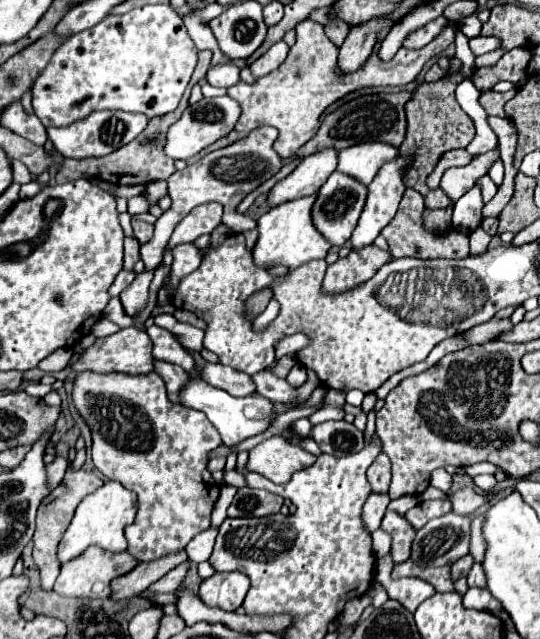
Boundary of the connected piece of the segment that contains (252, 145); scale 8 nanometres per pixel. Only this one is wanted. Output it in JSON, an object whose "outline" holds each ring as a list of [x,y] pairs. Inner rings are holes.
{"outline":[[[257,127],[247,137],[243,137],[241,141],[237,141],[237,143],[225,147],[225,149],[219,149],[219,151],[213,151],[213,153],[205,155],[199,163],[187,165],[183,171],[175,171],[167,179],[169,197],[171,197],[173,203],[157,219],[153,239],[149,243],[141,245],[141,259],[145,263],[145,271],[155,271],[161,265],[163,247],[169,243],[175,225],[197,205],[203,205],[203,203],[209,203],[209,201],[221,203],[223,209],[225,209],[225,225],[231,231],[235,231],[235,233],[249,231],[249,229],[257,227],[257,221],[237,213],[237,207],[245,199],[245,195],[249,195],[259,185],[269,181],[273,175],[277,175],[277,163],[279,163],[279,171],[281,171],[283,159],[279,157],[279,161],[277,161],[277,153],[273,149],[275,137],[277,137],[277,129],[273,129],[273,127]]]}

